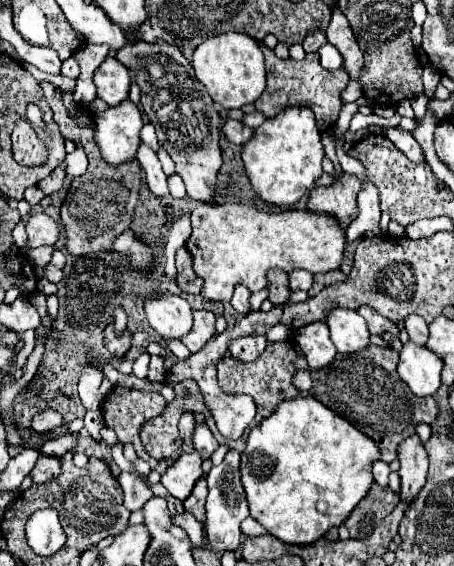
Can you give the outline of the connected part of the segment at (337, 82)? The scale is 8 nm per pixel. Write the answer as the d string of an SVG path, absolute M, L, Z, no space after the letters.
M261 48L261 52L265 54L265 64L267 64L267 88L265 92L259 96L259 100L255 102L257 110L263 112L265 116L275 116L279 112L283 112L289 106L307 106L315 112L317 118L317 128L321 132L327 132L339 118L341 112L341 90L347 86L349 82L349 74L335 74L331 70L325 70L319 64L319 54L307 54L305 60L279 60L275 56L275 52L271 48Z

